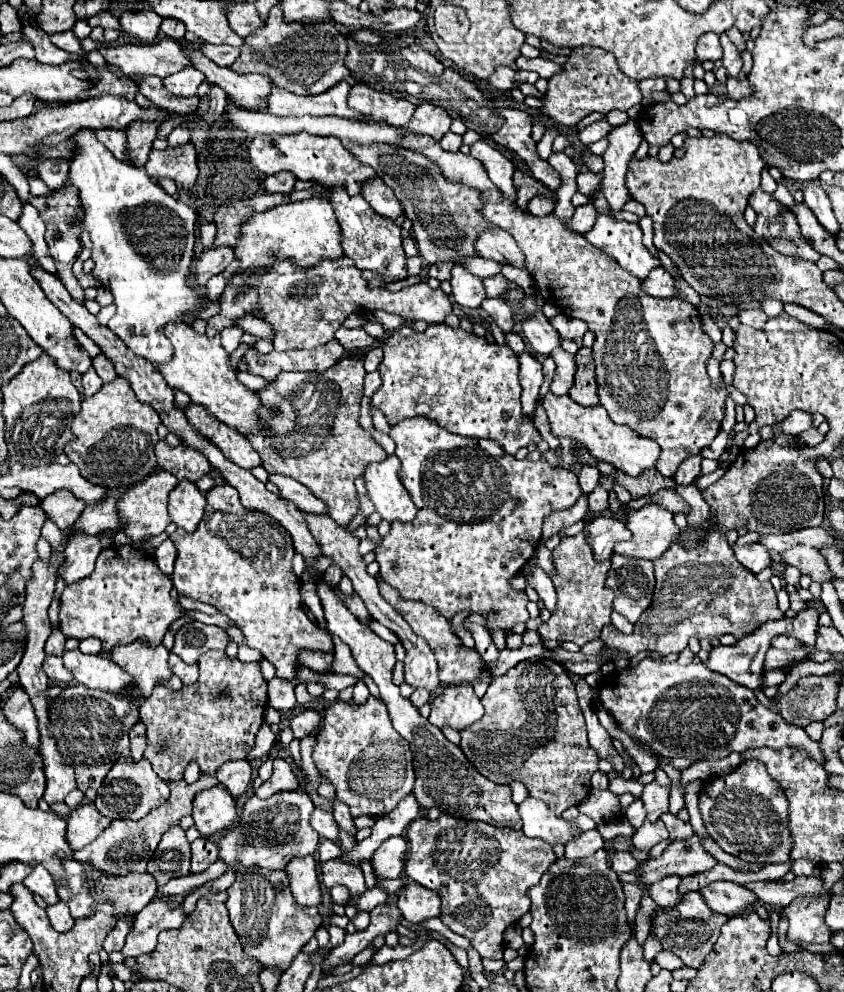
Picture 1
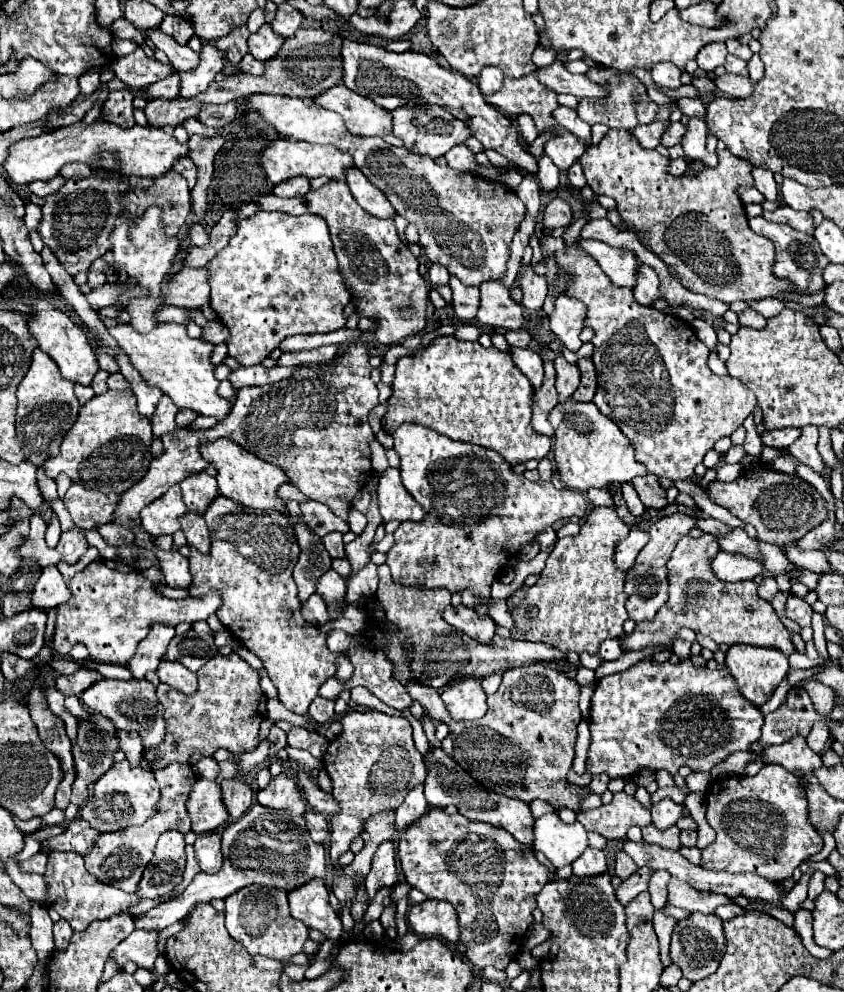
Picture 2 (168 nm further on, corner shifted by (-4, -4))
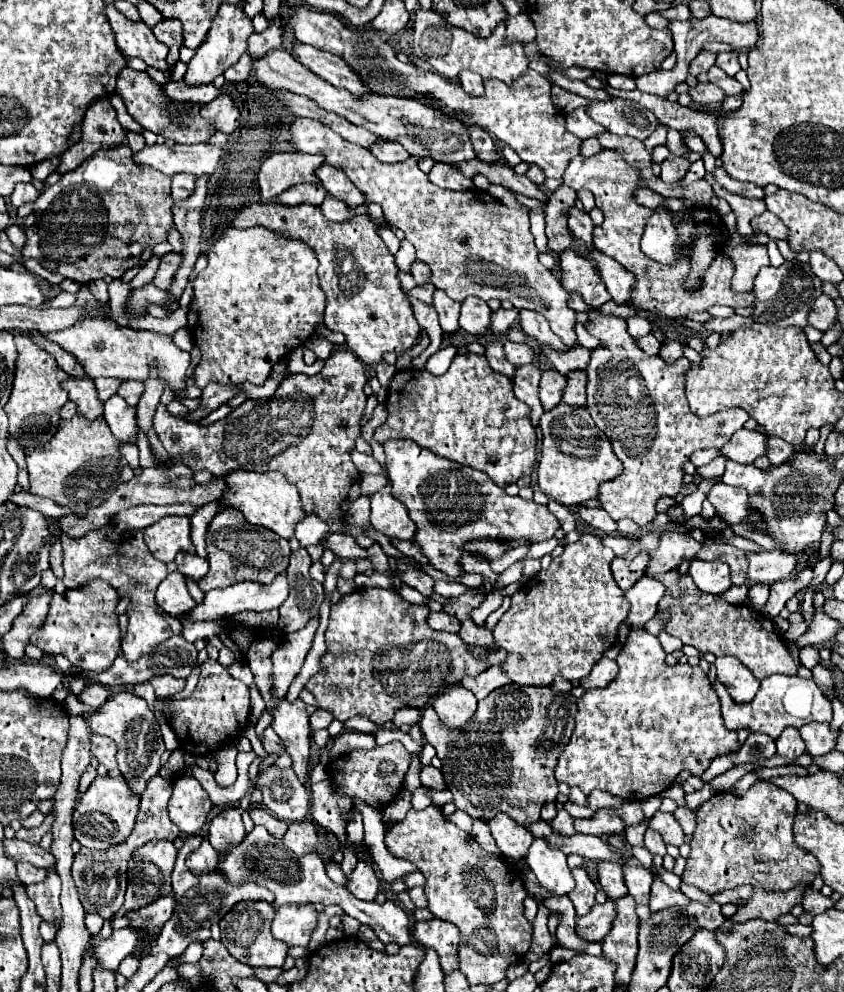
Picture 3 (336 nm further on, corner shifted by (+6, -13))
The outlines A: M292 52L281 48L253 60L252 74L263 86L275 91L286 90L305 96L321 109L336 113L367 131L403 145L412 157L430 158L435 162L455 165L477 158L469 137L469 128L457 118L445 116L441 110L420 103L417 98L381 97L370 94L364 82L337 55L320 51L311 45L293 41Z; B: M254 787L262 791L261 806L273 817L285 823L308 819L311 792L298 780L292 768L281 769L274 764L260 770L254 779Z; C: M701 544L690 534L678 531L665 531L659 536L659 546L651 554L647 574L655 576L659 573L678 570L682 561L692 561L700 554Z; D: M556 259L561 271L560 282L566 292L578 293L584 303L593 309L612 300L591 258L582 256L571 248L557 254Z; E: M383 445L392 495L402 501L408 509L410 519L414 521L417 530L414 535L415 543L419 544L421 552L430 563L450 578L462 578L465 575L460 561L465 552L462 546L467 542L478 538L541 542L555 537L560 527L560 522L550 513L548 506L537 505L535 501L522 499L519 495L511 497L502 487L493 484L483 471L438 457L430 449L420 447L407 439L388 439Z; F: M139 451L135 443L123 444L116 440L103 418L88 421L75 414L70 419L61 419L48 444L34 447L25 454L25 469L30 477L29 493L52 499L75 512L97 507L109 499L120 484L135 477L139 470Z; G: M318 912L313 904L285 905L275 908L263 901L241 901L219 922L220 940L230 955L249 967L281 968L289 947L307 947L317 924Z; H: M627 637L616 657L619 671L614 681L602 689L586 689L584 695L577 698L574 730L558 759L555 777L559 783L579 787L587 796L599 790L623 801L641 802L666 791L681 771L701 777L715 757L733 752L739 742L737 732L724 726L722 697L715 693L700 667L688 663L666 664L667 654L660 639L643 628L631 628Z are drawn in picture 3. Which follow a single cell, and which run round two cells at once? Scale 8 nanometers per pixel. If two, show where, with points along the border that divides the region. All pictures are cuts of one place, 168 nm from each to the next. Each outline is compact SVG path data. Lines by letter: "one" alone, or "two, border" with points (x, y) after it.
A: two, border (290, 54), (335, 86), (345, 88), (356, 96), (368, 92)
B: one
C: one
D: one
E: one
F: two, border (123, 444), (118, 448), (119, 453), (135, 471)
G: two, border (276, 908), (271, 920), (271, 934), (289, 946)
H: one

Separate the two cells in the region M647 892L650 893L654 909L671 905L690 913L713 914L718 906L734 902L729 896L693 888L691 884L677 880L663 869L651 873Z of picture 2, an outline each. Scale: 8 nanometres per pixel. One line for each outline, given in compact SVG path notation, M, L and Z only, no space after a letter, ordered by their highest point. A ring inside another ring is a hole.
M663 869L651 873L647 892L650 893L654 909L663 909L666 905L669 905L667 885L671 878L673 878L671 874Z
M674 877L667 885L667 896L669 905L701 914L713 914L718 906L734 902L729 896L698 890Z

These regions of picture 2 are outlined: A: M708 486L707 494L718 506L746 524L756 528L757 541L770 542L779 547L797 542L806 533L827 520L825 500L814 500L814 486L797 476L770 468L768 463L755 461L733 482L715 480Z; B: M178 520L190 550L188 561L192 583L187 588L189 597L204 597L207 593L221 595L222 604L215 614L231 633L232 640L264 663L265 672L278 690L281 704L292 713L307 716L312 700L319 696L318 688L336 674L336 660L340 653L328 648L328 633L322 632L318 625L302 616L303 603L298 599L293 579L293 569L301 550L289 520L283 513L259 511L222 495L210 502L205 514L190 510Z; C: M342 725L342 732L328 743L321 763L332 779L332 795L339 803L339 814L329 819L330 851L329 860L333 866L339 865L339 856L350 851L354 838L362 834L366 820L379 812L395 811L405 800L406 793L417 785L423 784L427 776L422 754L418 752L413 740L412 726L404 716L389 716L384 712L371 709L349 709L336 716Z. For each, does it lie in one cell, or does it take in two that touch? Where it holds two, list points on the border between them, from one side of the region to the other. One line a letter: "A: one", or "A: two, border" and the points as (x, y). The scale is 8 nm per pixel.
A: one
B: two, border (203, 515), (202, 519), (208, 528), (209, 549), (207, 552), (201, 552), (188, 545)
C: one

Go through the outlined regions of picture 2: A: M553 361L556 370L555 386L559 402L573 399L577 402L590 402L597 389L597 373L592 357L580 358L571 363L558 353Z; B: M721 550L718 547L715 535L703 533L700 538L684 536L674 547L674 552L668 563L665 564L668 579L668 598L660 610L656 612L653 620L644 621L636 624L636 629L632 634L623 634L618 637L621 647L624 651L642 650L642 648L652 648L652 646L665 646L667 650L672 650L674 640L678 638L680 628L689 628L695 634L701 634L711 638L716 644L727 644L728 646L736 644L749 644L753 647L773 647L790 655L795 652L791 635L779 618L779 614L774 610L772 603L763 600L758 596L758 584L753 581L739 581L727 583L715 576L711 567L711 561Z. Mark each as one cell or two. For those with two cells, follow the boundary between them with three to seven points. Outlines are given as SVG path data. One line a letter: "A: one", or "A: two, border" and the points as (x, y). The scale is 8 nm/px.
A: two, border (576, 363), (579, 371), (579, 382), (571, 395), (572, 398)
B: one

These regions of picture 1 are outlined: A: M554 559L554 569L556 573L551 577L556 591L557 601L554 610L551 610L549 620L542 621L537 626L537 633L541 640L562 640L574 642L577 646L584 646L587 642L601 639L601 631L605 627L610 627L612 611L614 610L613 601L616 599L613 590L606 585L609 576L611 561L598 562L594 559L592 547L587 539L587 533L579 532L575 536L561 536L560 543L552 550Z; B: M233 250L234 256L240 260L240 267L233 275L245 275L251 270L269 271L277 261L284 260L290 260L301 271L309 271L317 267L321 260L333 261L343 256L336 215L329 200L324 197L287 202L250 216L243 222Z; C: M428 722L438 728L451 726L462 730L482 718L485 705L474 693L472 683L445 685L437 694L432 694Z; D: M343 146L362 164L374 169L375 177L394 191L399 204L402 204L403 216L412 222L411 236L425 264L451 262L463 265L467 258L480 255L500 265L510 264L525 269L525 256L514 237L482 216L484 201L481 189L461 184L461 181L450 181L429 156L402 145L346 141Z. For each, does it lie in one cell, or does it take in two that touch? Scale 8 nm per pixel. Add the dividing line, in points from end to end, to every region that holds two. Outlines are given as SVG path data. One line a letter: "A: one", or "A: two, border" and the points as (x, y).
A: one
B: one
C: one
D: two, border (495, 227), (493, 230), (485, 230), (477, 238), (474, 246), (478, 254)

